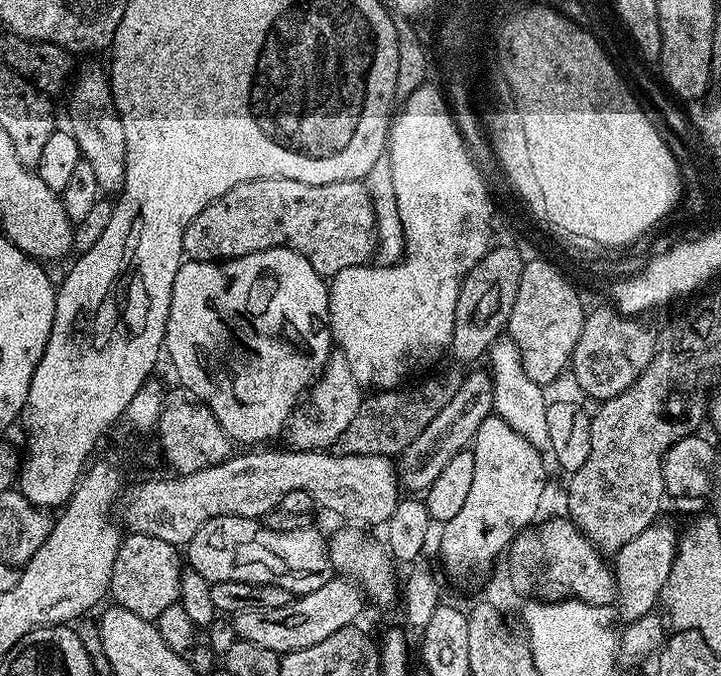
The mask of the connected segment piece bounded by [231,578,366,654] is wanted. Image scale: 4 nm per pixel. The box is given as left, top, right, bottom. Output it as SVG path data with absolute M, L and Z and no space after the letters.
M333 578L326 582L326 586L318 586L318 590L310 594L295 597L291 604L242 610L231 617L231 622L239 639L258 642L258 646L267 646L269 650L283 654L315 646L317 642L330 638L330 634L353 627L359 621L356 619L364 604L365 597L351 579Z

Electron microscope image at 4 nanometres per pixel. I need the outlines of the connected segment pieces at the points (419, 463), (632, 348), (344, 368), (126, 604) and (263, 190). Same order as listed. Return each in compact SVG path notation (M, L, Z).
M483 369L465 377L458 394L434 416L434 419L410 446L400 453L397 461L397 479L405 490L427 491L434 479L454 454L467 449L475 440L478 427L493 413L492 377Z
M608 306L603 312L602 309L596 308L587 313L584 318L584 329L578 338L578 346L574 346L574 354L570 365L570 376L576 379L576 384L595 402L603 402L614 398L618 394L622 394L622 390L626 390L633 384L642 374L642 370L646 370L646 366L650 366L650 362L656 353L657 333L649 325L643 328L632 328L631 316L621 315L616 308Z
M338 350L333 351L330 362L324 367L315 384L308 389L306 395L296 405L286 429L287 447L297 452L318 452L328 450L350 426L354 414L358 414L358 406L362 399L360 383L350 374L350 362Z
M133 532L125 535L118 546L118 558L114 558L114 574L110 578L110 596L119 607L130 610L130 614L138 614L138 618L155 622L158 614L166 610L166 606L174 606L180 599L180 573L182 556L177 545L162 542L162 538L154 538L150 534Z
M286 178L242 182L234 186L234 190L226 190L222 198L210 202L210 206L206 206L184 231L184 256L188 260L233 260L271 248L289 248L302 254L302 258L306 258L306 262L310 262L310 266L325 278L336 276L338 270L346 270L346 266L369 263L376 251L376 207L372 205L367 183L347 180L307 184Z

